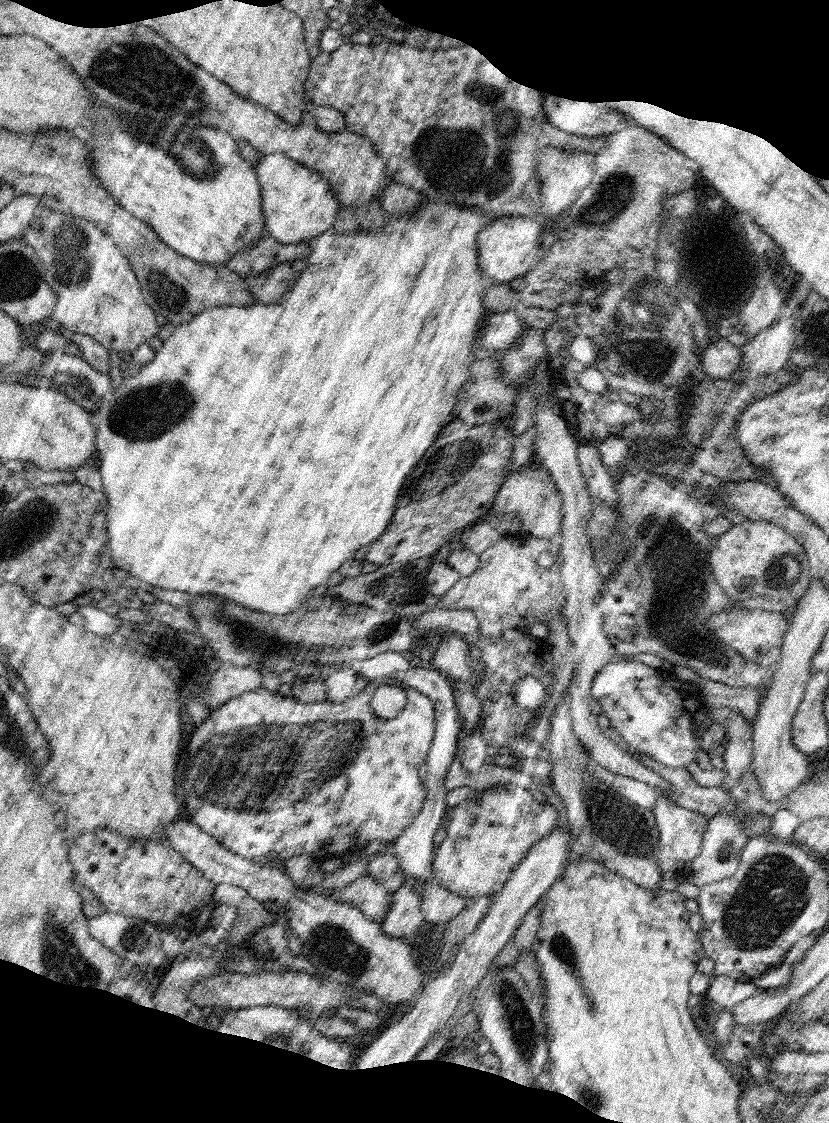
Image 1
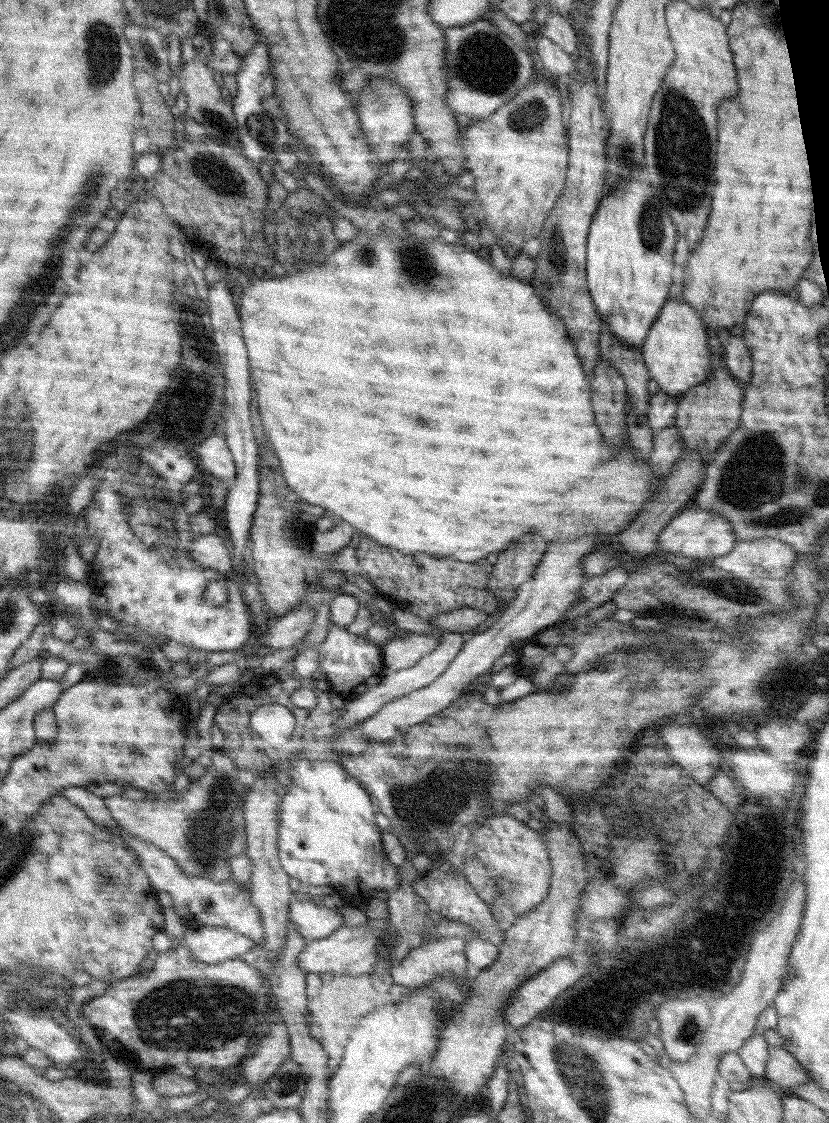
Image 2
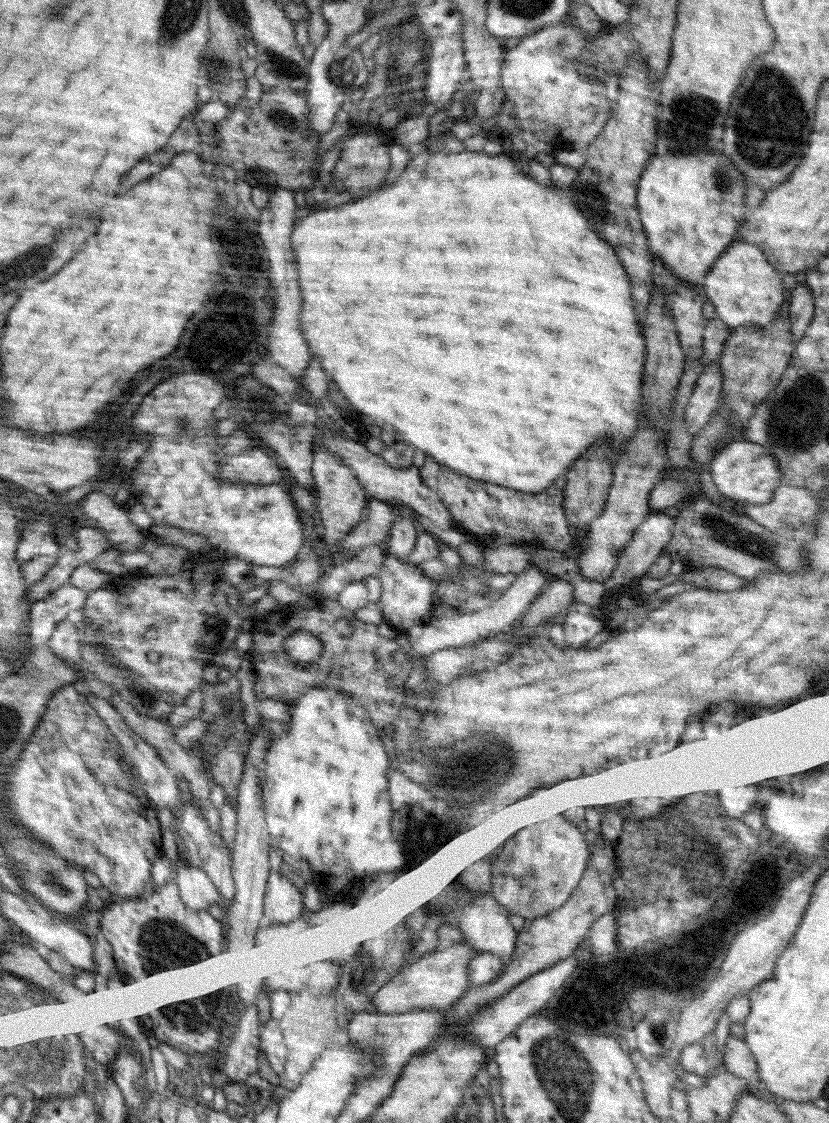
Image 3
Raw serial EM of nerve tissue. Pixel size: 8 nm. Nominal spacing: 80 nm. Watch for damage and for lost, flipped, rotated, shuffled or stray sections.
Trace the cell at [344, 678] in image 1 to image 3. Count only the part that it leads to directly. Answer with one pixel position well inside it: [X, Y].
[255, 467]

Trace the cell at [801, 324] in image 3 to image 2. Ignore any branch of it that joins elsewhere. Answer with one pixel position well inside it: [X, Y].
[738, 356]

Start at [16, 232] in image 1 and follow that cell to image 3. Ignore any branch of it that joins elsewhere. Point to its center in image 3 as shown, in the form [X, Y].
[605, 5]

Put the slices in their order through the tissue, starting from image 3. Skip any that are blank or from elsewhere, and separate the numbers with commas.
3, 2, 1

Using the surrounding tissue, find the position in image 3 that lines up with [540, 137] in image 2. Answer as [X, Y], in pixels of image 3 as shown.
[577, 67]

